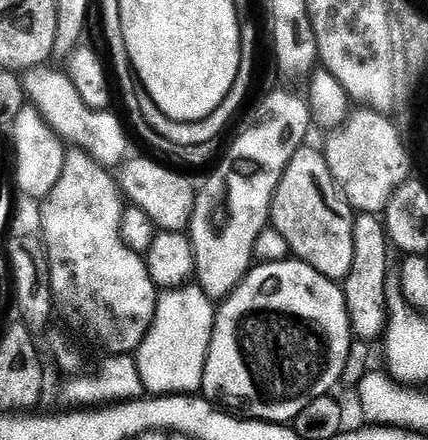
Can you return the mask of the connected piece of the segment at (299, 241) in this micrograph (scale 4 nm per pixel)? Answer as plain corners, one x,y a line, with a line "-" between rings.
305,147
299,149
290,159
282,179
278,183
276,193
272,197
271,228
286,239
291,256
297,261
304,261
314,271
326,275
326,279
337,283
343,283
350,275
350,267
354,267
354,223
356,217
348,200
344,198
344,192
334,179
330,171
328,161
319,148

